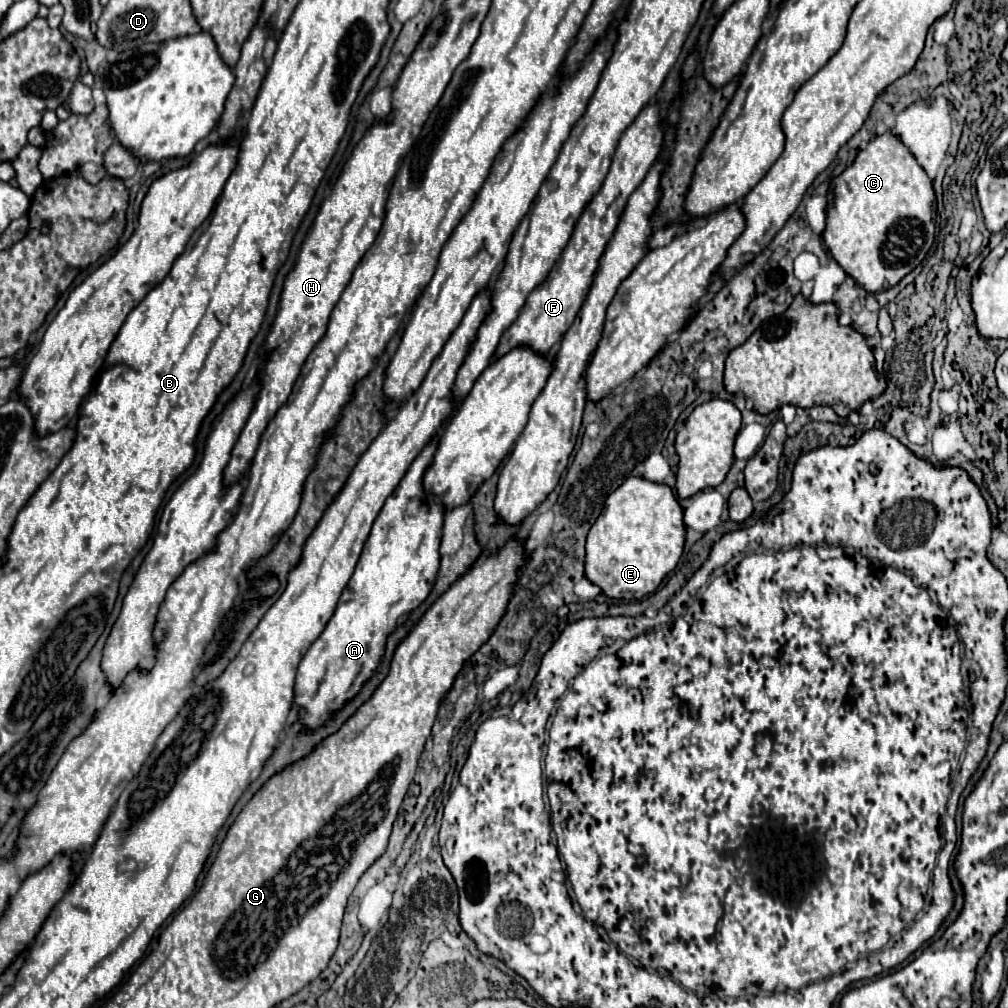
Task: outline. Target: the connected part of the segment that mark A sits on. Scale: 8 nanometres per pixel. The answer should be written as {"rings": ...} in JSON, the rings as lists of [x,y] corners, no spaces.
{"rings":[[[432,438],[384,502],[372,524],[356,570],[338,600],[334,616],[298,666],[294,702],[300,708],[298,720],[308,730],[324,724],[332,712],[340,710],[360,692],[362,684],[380,664],[386,638],[396,628],[396,620],[420,606],[434,586],[440,566],[438,546],[442,536],[444,506],[428,502],[422,478],[432,464],[436,446],[438,442]]]}

